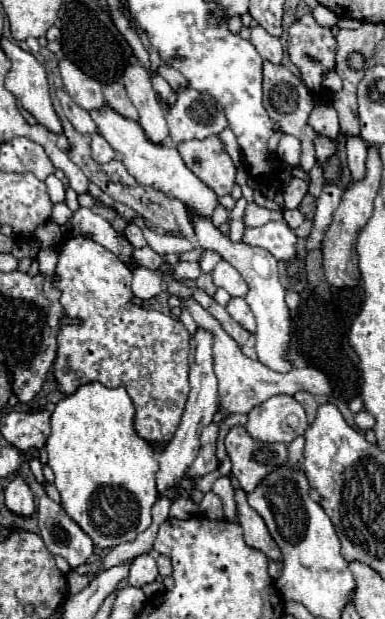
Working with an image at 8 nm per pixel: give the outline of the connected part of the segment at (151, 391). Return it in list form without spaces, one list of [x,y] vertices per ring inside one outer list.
[[[65,235],[61,241],[59,241],[59,261],[57,261],[57,267],[55,267],[55,275],[53,275],[53,287],[61,291],[61,305],[63,305],[63,311],[67,317],[71,319],[79,319],[77,325],[63,325],[59,329],[59,335],[57,335],[57,357],[55,357],[55,363],[53,363],[53,375],[55,375],[55,383],[57,383],[57,389],[65,395],[71,395],[75,393],[81,385],[87,385],[87,383],[103,383],[105,387],[125,387],[129,397],[133,399],[133,405],[135,405],[135,419],[133,419],[133,425],[135,425],[135,431],[141,439],[145,439],[147,443],[151,443],[157,451],[161,451],[175,435],[177,427],[179,427],[179,421],[181,421],[181,415],[183,415],[183,409],[185,409],[185,401],[187,401],[187,395],[189,395],[189,333],[187,329],[183,327],[181,321],[169,317],[169,315],[163,315],[155,309],[147,309],[143,305],[133,305],[131,299],[133,299],[133,291],[131,291],[131,279],[133,279],[133,273],[129,267],[125,267],[125,263],[121,263],[121,259],[117,259],[117,255],[113,255],[111,251],[105,251],[105,247],[101,247],[99,243],[95,243],[93,239],[89,237],[83,237],[83,235]]]

